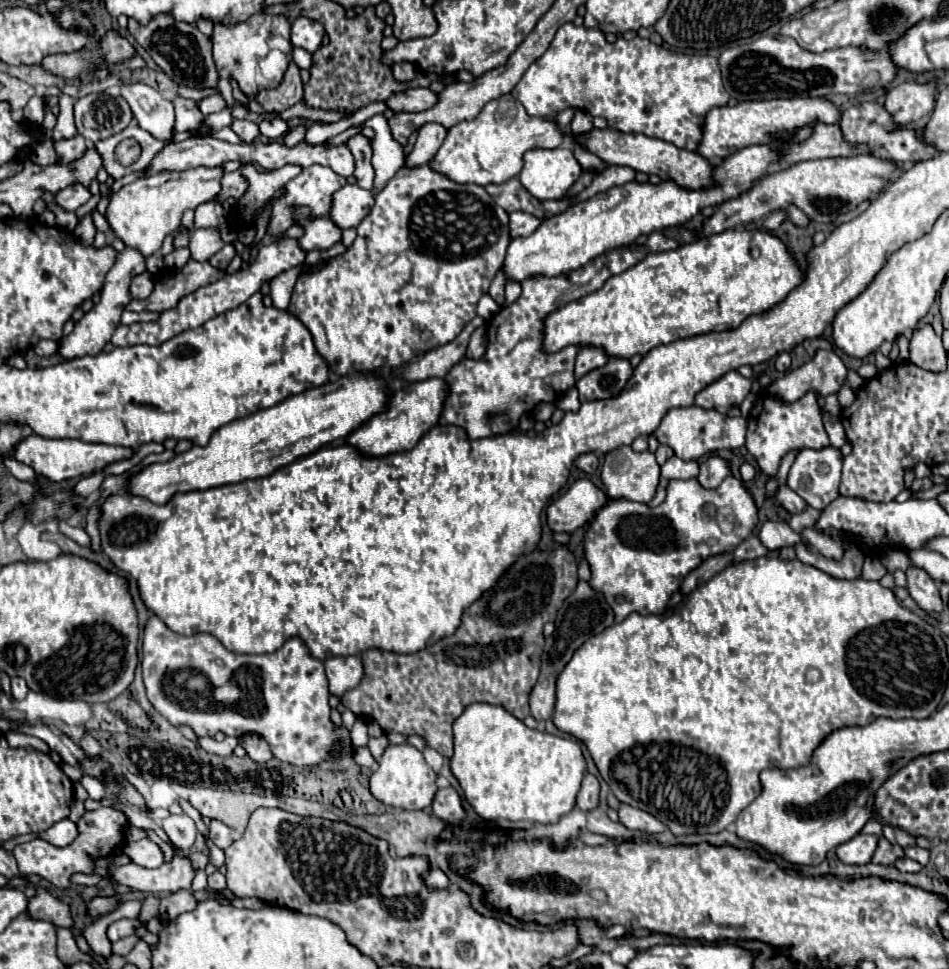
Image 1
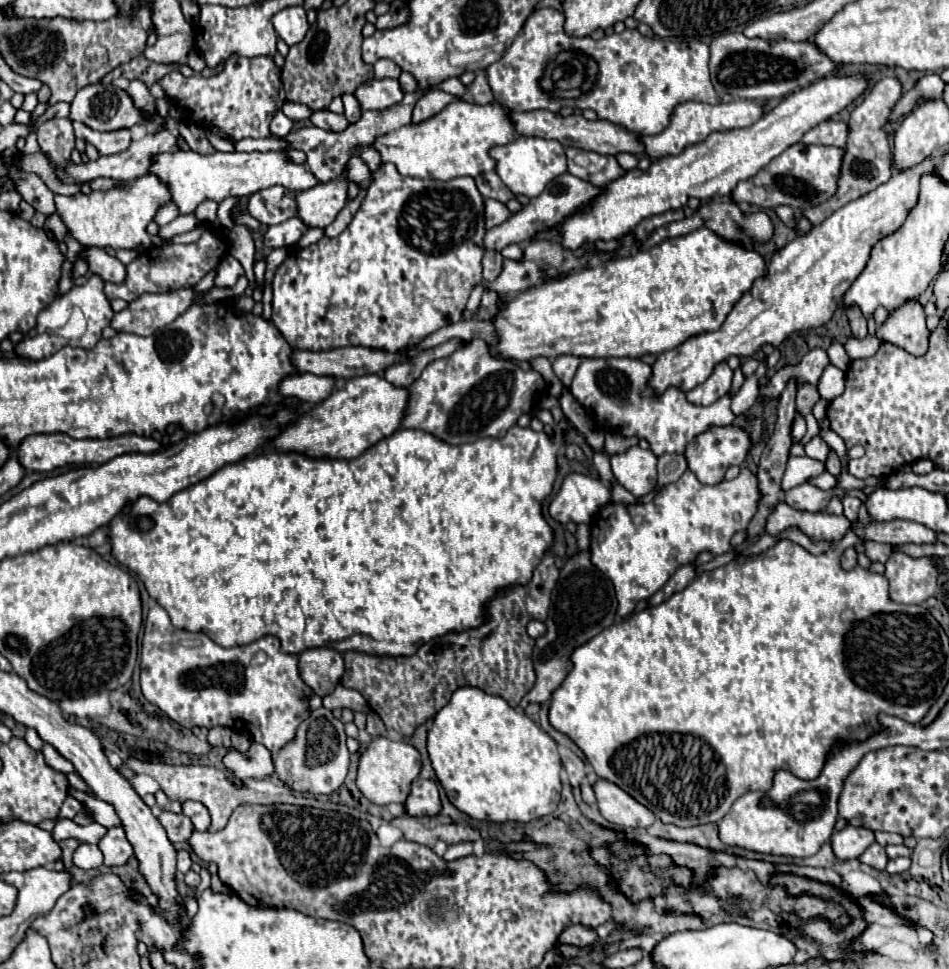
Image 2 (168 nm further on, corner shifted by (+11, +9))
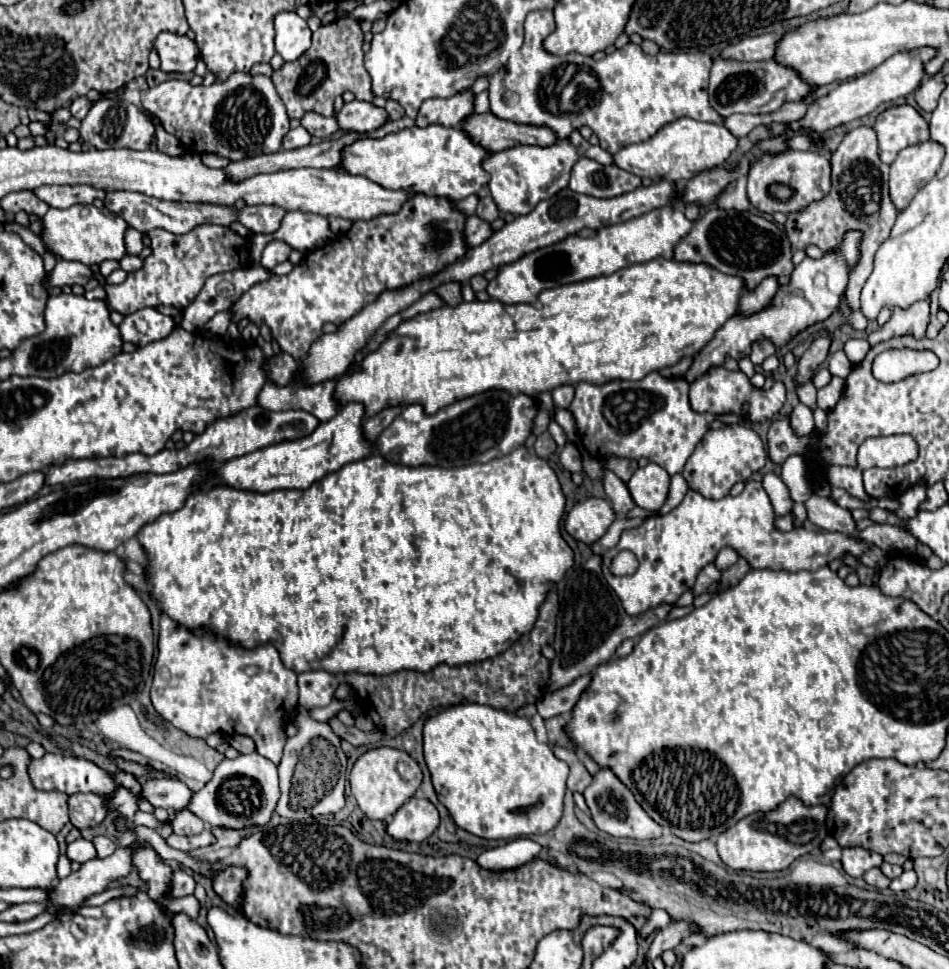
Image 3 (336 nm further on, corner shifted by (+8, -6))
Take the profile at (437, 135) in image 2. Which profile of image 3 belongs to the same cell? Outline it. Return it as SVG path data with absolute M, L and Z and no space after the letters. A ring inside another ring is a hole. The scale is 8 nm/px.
M430 124L426 128L406 128L402 132L384 136L382 140L358 140L346 148L342 170L366 176L368 180L390 190L414 190L426 196L440 196L448 200L464 200L478 194L488 184L490 174L484 172L482 162L490 152L476 144L462 128L448 128Z

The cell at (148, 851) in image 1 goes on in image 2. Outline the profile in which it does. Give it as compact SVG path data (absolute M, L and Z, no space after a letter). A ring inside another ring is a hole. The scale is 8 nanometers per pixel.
M111 827L99 841L99 849L105 857L107 867L125 865L127 859L133 855L133 847L129 845L125 831L121 827Z

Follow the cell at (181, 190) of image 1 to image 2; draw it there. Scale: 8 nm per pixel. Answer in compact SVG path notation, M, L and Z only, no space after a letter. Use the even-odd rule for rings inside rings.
M153 175L139 177L127 185L121 185L119 189L109 191L91 191L89 195L77 193L71 197L55 195L55 207L57 215L65 223L71 237L75 237L83 247L113 247L113 249L133 249L137 245L143 247L159 247L163 243L191 243L197 241L207 226L215 227L212 222L202 222L192 231L178 235L170 240L151 237L145 233L147 223L153 219L157 209L169 201L171 193L169 189Z

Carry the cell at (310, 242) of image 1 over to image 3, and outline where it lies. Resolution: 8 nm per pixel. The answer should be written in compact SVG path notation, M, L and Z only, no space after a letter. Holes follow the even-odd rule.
M272 240L272 242L268 242L268 246L264 248L264 254L262 254L260 264L262 264L264 268L274 268L276 264L286 262L288 256L290 256L290 252L292 252L292 248L290 248L286 242L282 242L282 240Z

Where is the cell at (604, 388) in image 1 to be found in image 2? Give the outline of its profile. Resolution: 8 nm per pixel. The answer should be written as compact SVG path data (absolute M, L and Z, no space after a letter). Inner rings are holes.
M609 357L609 359L583 359L579 363L579 369L575 373L575 379L569 387L571 395L579 401L579 405L583 405L583 409L587 411L587 415L601 427L611 427L615 431L619 431L625 437L639 437L639 439L647 439L651 449L655 451L657 457L661 457L663 453L683 453L687 443L697 437L699 433L707 431L711 425L731 425L735 415L731 411L731 395L723 395L719 401L701 407L701 405L693 405L685 399L685 393L681 389L667 389L665 393L657 395L655 389L651 389L649 385L651 379L651 365L639 361L639 359L617 359L617 357Z

